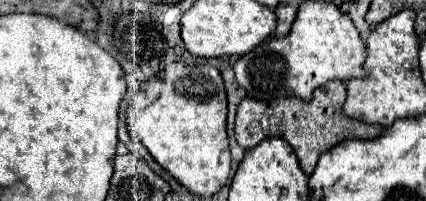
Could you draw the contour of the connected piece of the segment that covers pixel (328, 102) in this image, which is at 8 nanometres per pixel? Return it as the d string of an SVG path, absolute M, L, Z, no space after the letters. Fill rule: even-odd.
M330 81L324 87L318 87L310 101L302 101L300 97L278 97L278 99L272 99L272 101L258 101L258 99L252 99L252 97L244 97L242 103L238 105L238 113L236 113L236 127L234 127L236 141L242 149L252 149L266 137L282 137L284 141L288 141L294 147L302 171L306 175L312 175L312 171L318 163L318 157L326 149L334 147L336 143L344 141L344 139L374 139L382 133L380 125L368 125L364 121L356 121L356 119L346 117L344 111L342 111L344 99L346 99L346 87L344 87L342 81Z

